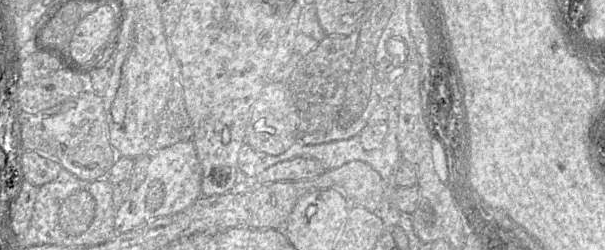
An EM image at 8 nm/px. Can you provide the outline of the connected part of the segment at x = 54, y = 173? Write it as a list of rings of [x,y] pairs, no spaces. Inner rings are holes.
[[[22,149],[21,168],[24,179],[40,187],[54,181],[58,177],[62,166],[55,159],[39,152]]]

